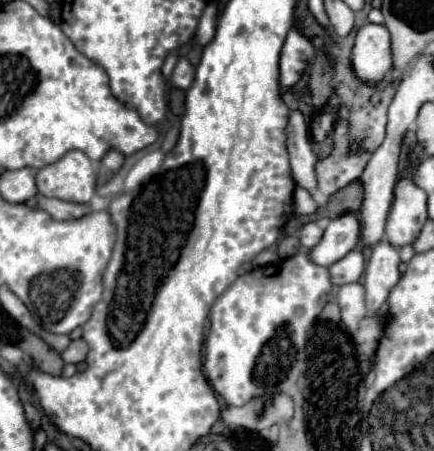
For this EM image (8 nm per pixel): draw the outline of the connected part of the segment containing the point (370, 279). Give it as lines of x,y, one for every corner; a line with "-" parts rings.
380,241
372,249
372,257
364,271
364,289
366,289
366,307
370,315
386,301
390,289
398,283
400,277
400,253
398,249
388,243

